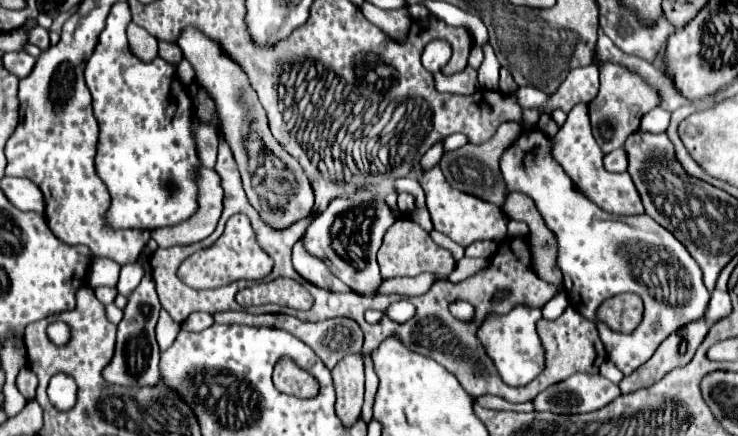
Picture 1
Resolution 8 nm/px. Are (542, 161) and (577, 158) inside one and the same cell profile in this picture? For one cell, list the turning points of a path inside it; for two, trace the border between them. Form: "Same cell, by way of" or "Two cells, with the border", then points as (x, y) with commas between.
Two cells, with the border (551, 139), (550, 153), (552, 157), (564, 169), (569, 180), (572, 180), (574, 187), (584, 197), (587, 197)

